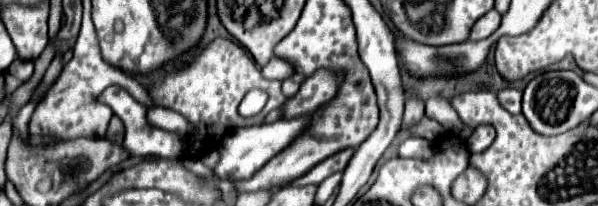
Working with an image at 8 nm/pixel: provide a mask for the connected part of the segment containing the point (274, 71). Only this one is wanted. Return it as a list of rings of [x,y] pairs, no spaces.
[[[272,57],[270,63],[262,69],[262,75],[266,79],[278,79],[278,81],[284,81],[288,77],[294,75],[294,65],[282,57]]]

